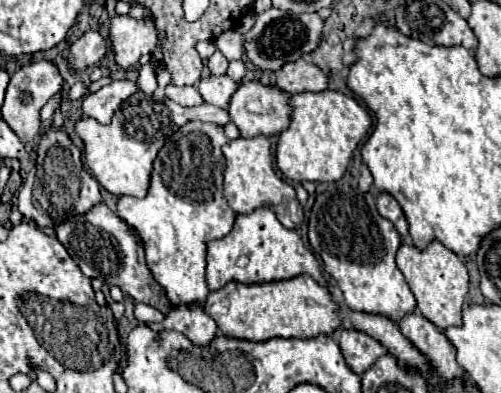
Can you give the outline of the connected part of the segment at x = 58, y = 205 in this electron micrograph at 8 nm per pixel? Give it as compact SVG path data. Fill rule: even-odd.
M50 127L36 149L36 179L30 191L20 191L18 209L24 217L32 219L38 227L56 225L60 219L66 219L74 213L86 213L86 209L98 205L102 201L98 181L84 169L82 151L70 139L64 129Z

